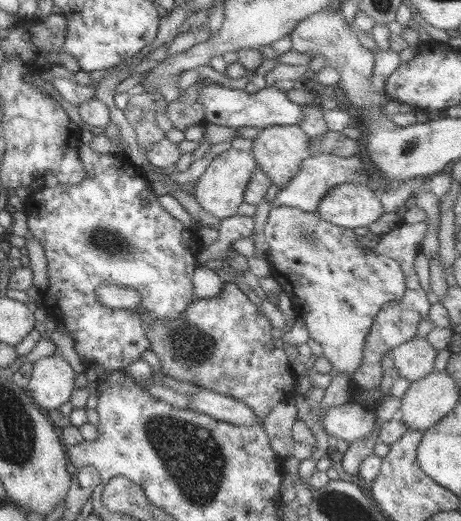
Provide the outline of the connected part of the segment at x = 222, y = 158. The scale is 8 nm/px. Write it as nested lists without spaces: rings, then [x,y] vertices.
[[[230,148],[212,158],[212,161],[195,183],[193,198],[210,217],[218,221],[236,215],[239,204],[243,202],[243,193],[252,172],[257,170],[254,155],[250,151],[242,152]]]

